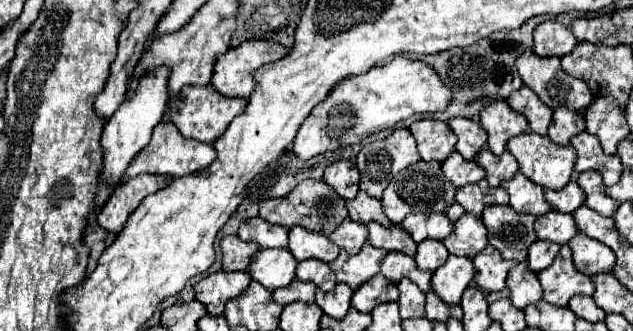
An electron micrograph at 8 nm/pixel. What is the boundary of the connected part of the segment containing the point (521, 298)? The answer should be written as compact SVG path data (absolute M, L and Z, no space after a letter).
M528 262L516 264L506 280L510 288L510 300L516 308L526 308L542 298L538 274L534 270L528 270Z

